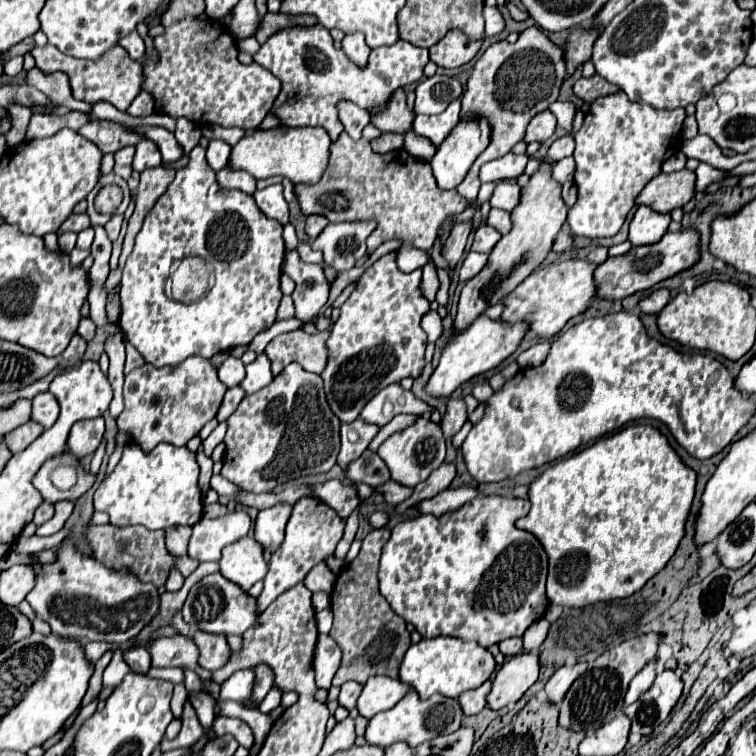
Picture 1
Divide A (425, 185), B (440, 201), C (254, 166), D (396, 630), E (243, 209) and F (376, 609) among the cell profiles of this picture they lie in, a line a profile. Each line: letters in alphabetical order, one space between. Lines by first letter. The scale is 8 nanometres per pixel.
A B
C
D F
E

